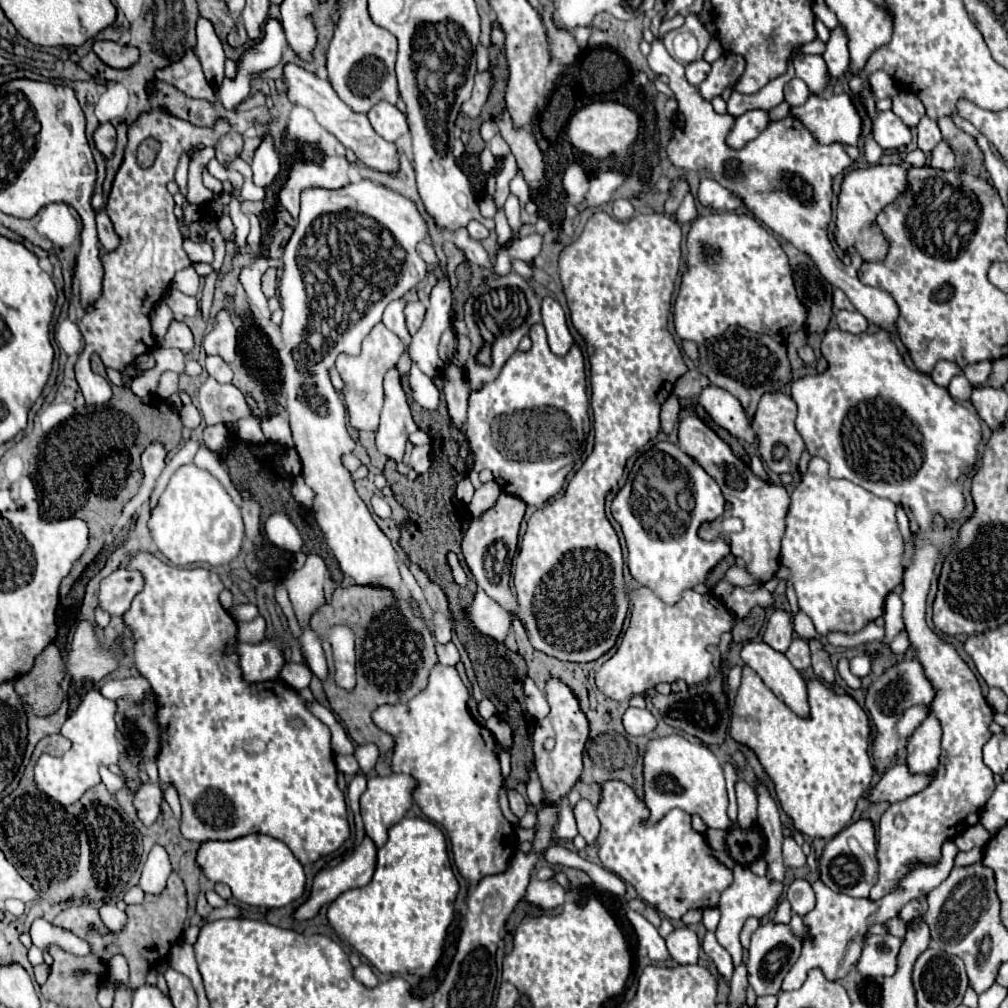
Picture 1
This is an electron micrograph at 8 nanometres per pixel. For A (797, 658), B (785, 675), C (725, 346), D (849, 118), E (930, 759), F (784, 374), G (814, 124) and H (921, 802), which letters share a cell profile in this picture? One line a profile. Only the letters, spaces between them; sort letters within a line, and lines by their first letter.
A
B
C F
D G
E
H

